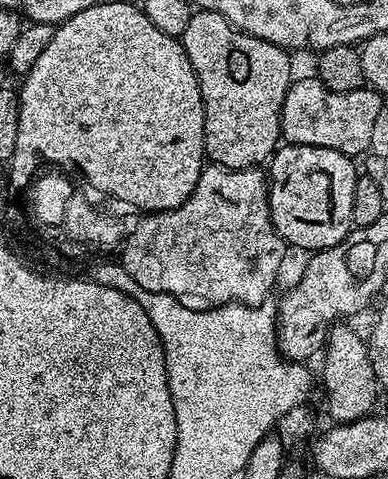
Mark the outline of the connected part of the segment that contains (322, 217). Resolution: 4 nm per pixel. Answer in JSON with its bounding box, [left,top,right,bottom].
[269,143,360,251]

